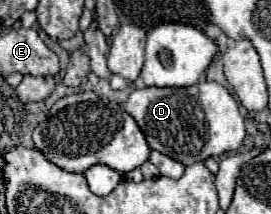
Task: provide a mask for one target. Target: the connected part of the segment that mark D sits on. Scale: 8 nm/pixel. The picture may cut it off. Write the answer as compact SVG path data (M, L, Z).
M200 80L188 88L134 90L126 100L124 110L136 120L152 150L158 150L184 166L236 150L246 136L236 98L222 84L212 80Z

